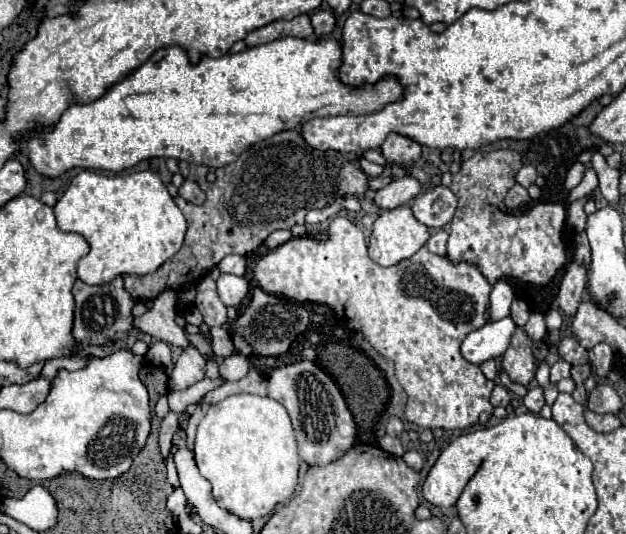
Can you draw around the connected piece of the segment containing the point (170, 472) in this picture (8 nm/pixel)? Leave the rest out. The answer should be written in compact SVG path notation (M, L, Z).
M172 446L169 452L169 455L166 459L166 469L167 469L167 480L174 486L174 488L177 488L179 486L178 482L178 475L177 475L177 470L175 467L175 463L173 460L173 455L176 451L176 447Z

